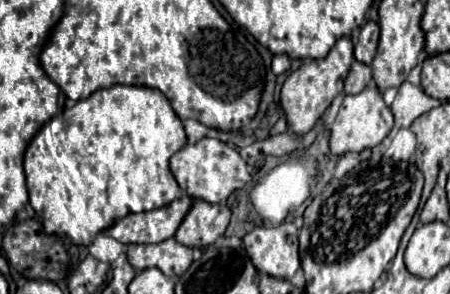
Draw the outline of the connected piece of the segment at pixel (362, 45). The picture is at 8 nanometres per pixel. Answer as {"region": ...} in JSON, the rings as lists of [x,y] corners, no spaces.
{"region":[[[367,22],[365,26],[361,26],[359,40],[355,44],[355,58],[363,64],[371,64],[377,44],[379,44],[379,26],[377,22]]]}

